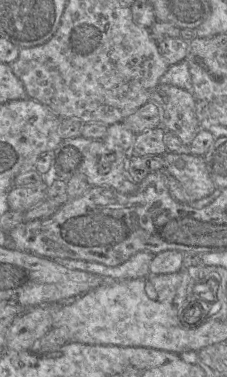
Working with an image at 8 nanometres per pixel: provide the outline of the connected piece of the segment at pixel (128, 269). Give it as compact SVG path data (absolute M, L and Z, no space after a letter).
M149 251L137 252L118 266L107 266L98 262L77 259L55 258L52 260L68 269L89 272L104 279L124 280L149 275L149 266L153 257L154 254Z

